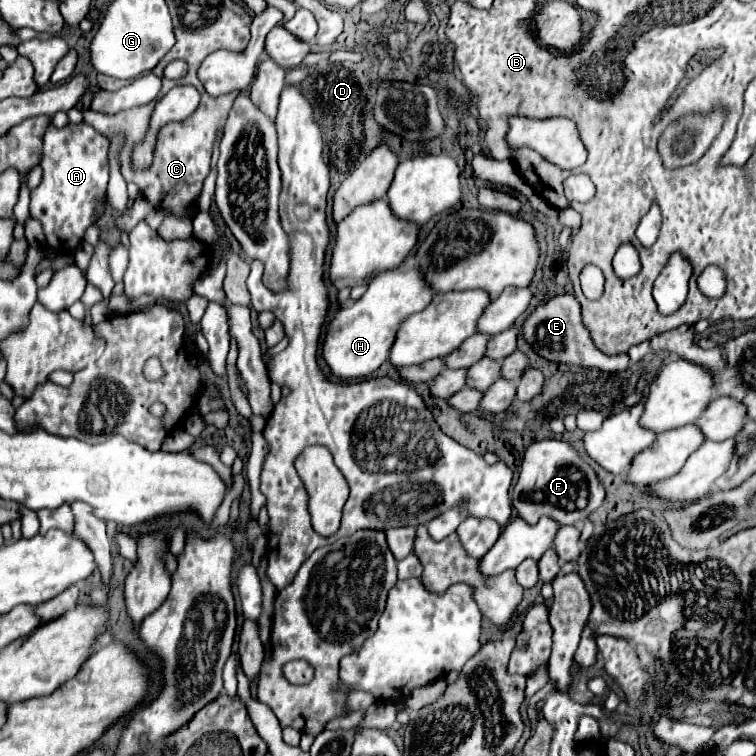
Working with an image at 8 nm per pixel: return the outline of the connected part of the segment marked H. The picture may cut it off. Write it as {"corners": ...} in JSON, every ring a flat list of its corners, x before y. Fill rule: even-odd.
{"corners":[[396,268,374,276,364,296,352,306,348,304,346,308,340,308,326,328,322,358,330,372,340,380,358,380,372,374,376,368,380,368,382,362,388,360,388,346,392,346,392,340,396,338,400,320,412,312,420,312,430,304,432,296,434,292,428,290,424,280,420,280,420,272,416,272,416,268,408,272]]}

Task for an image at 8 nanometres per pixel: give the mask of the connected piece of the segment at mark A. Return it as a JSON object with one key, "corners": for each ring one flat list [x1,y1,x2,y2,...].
{"corners":[[52,124,44,134,42,154,42,182,30,192,30,216,42,224,46,238,60,238,62,250,76,250,82,242,86,228,94,222,94,208,100,198,106,196,108,184,108,138,88,124,68,124,66,128,54,128]]}

